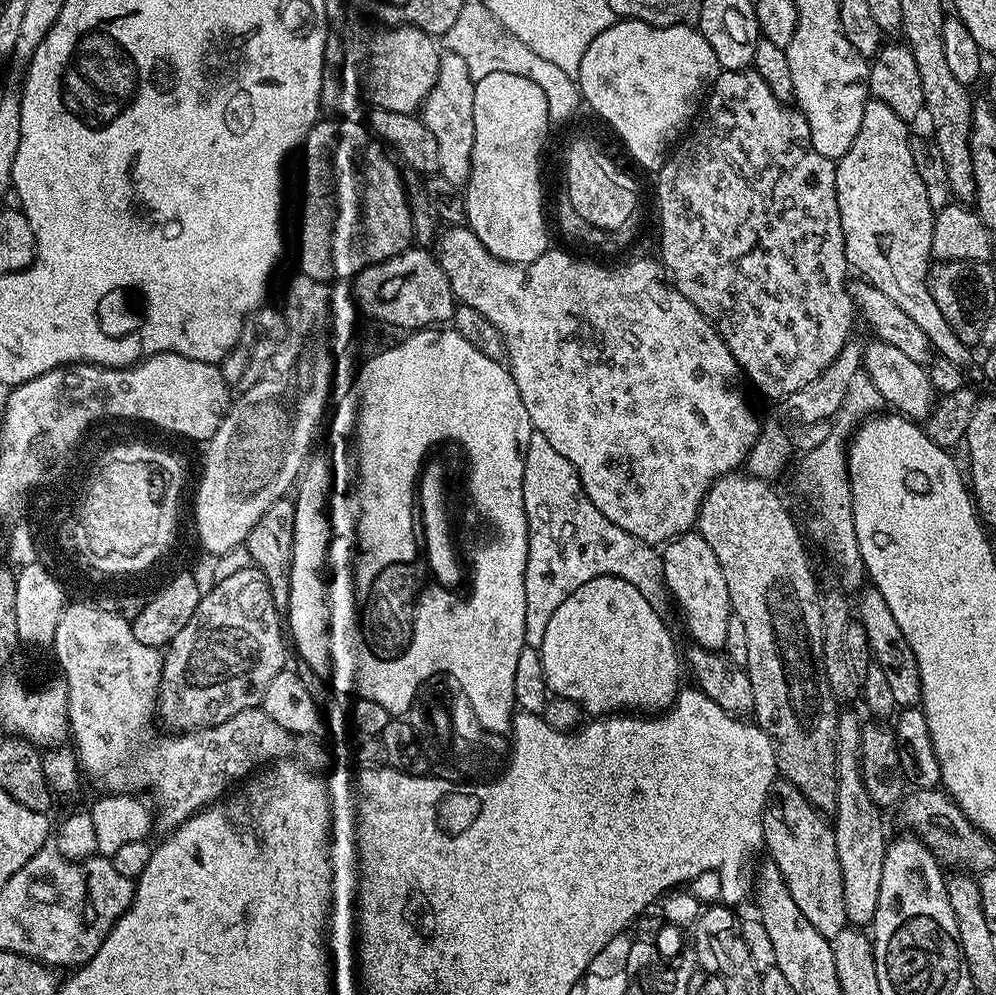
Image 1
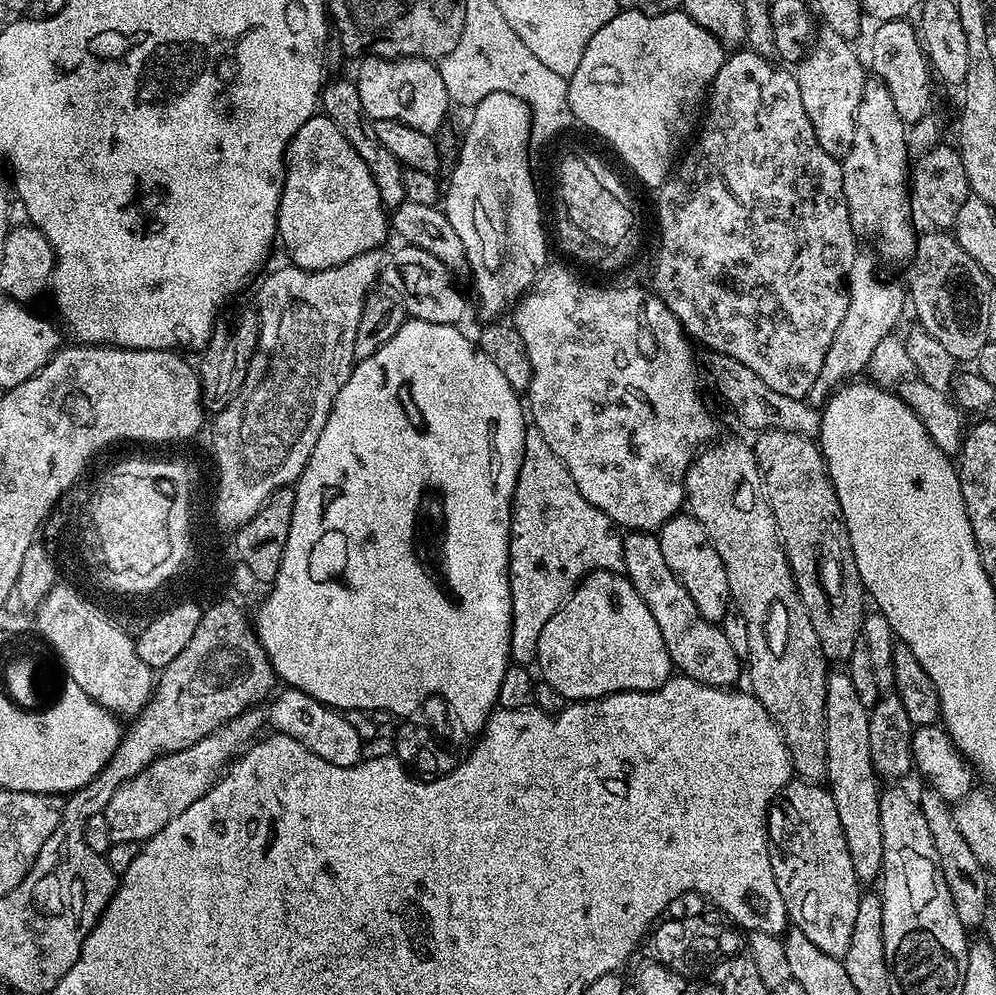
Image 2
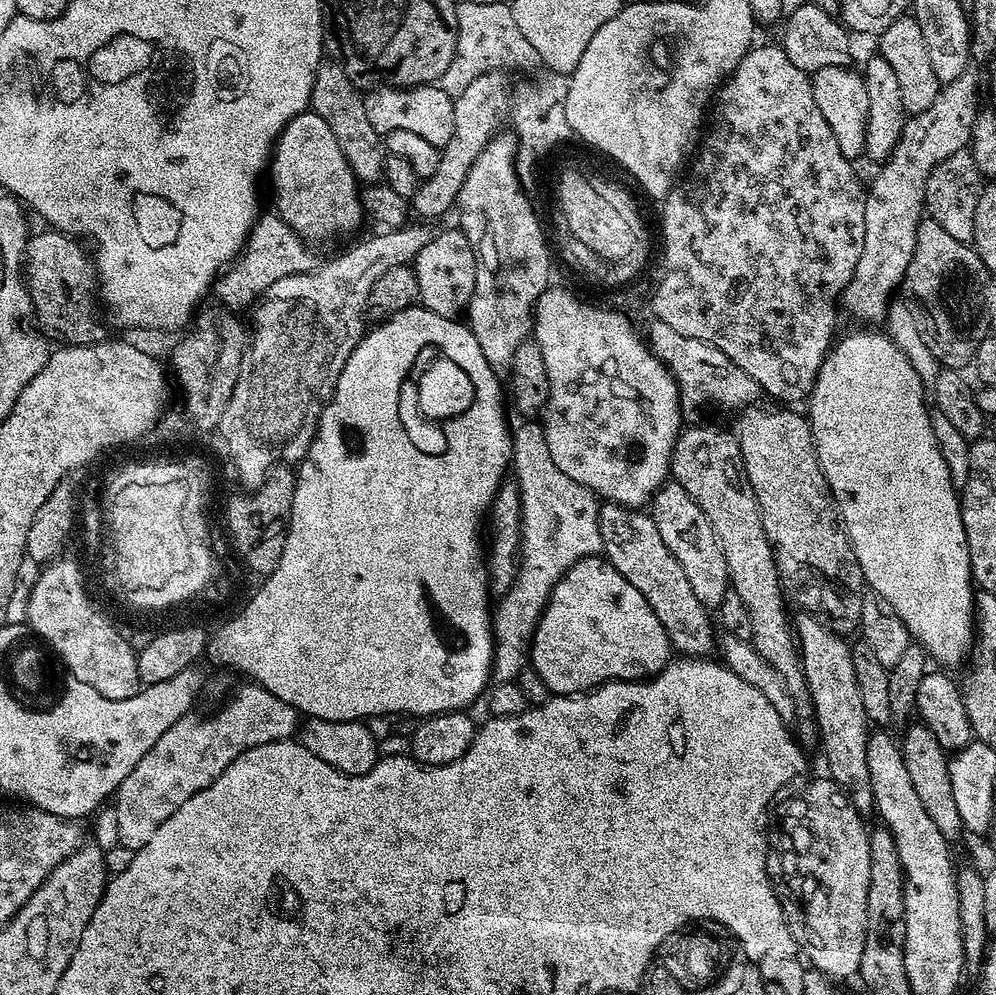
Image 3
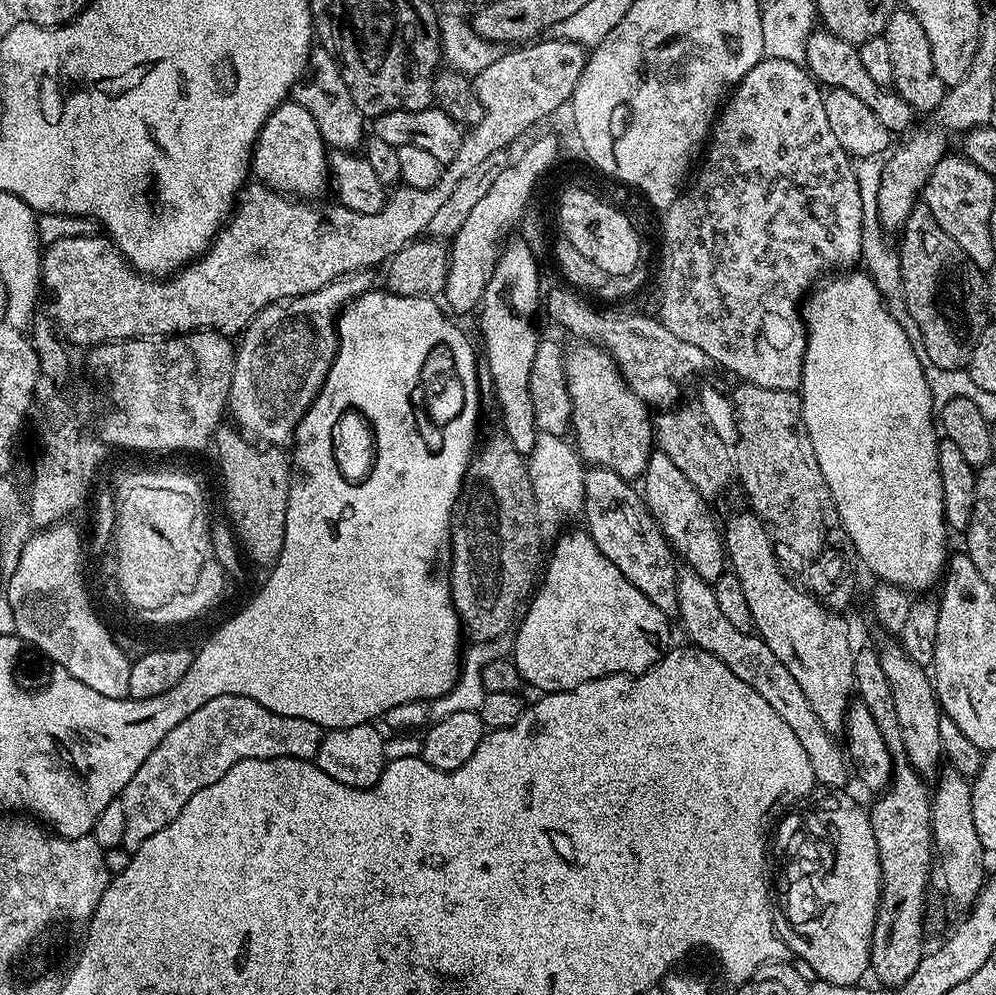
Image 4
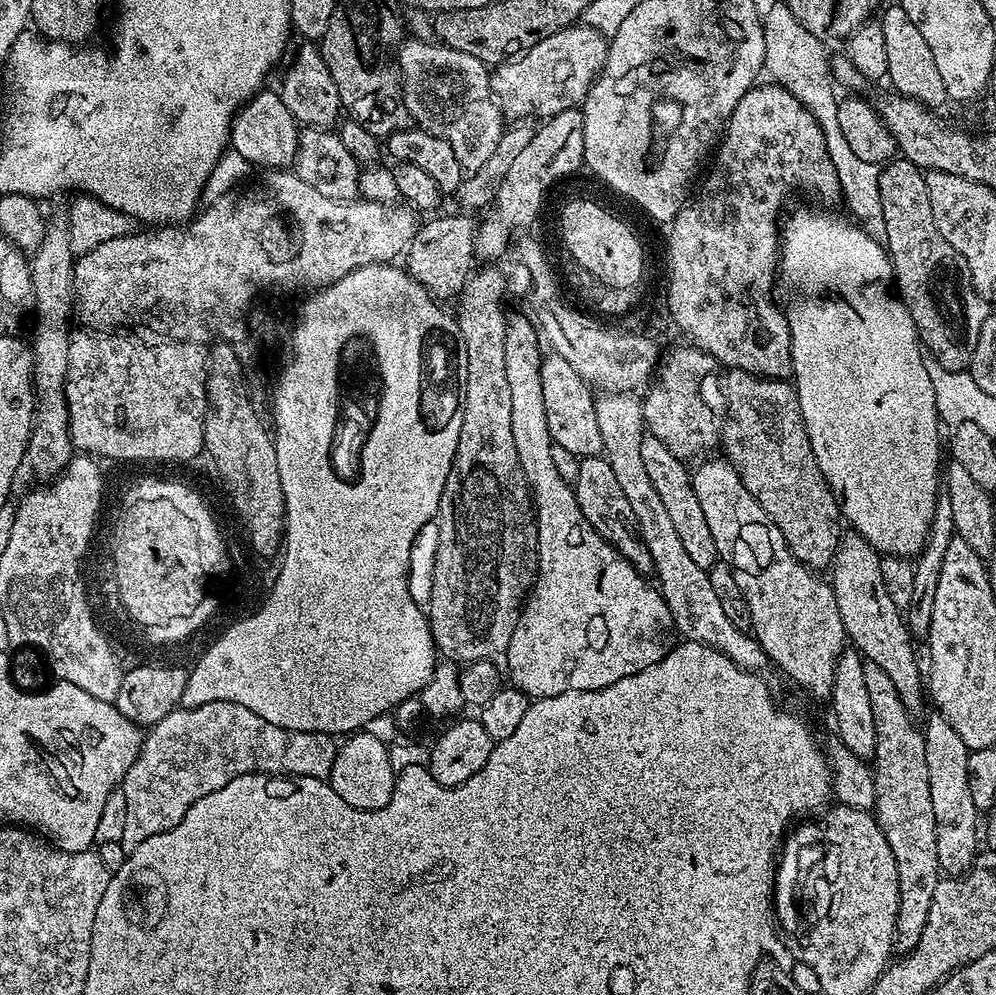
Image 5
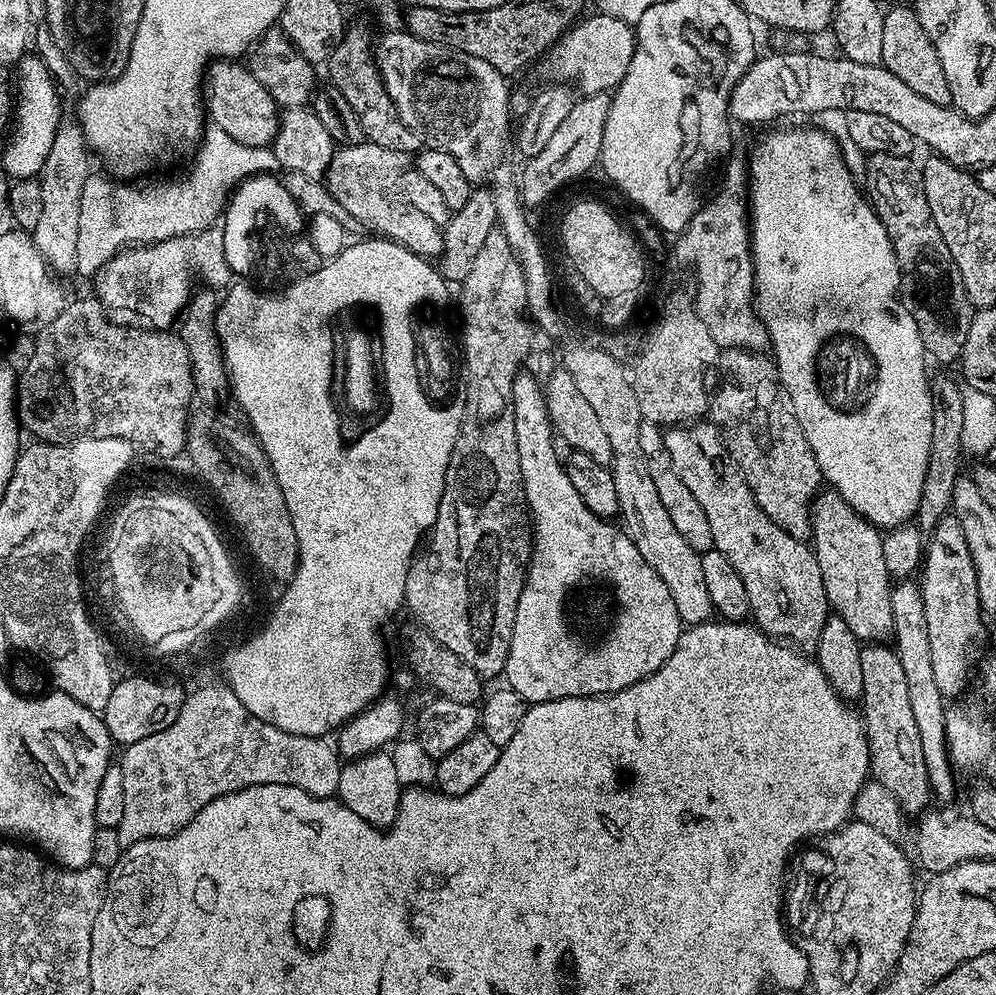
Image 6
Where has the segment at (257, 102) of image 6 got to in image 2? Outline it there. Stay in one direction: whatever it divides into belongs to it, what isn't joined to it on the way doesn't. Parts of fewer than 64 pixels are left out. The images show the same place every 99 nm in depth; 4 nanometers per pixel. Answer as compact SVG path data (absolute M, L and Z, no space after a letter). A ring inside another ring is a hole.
M323 114L311 116L294 134L284 153L282 165L282 187L280 189L280 205L276 211L276 231L279 243L284 243L288 256L297 268L326 270L334 266L342 266L342 262L350 262L350 258L358 258L358 254L377 251L387 236L390 236L390 216L385 204L380 200L378 186L374 186L374 178L358 158L354 146L346 142L342 130L330 122Z

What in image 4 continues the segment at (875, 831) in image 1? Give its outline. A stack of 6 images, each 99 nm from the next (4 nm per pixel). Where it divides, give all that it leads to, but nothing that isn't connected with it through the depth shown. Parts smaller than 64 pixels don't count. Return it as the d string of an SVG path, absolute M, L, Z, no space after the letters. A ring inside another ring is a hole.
M751 510L743 511L729 518L728 525L723 525L722 535L727 563L734 569L738 582L742 582L746 603L750 605L753 629L798 681L822 726L833 734L843 733L848 705L856 691L856 652L845 617L821 604L781 568L764 521Z

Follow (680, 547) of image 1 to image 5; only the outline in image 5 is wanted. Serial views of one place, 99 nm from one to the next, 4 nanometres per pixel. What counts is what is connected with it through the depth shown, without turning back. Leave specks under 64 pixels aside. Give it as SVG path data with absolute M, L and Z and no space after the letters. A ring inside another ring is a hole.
M646 434L642 438L642 462L646 466L650 482L654 482L654 490L658 490L658 498L662 498L669 517L674 522L674 531L678 533L686 554L690 554L691 560L697 566L702 566L706 570L714 567L718 562L714 534L710 534L710 526L702 514L698 494L694 494L692 477L685 461L674 458L674 454L670 454L670 450L666 450L666 446L658 442L658 438Z

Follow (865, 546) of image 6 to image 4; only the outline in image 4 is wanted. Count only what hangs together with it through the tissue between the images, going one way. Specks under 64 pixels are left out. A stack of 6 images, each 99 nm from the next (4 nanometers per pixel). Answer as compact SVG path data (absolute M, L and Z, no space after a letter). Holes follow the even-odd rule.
M899 643L879 645L878 651L882 670L886 673L886 682L890 682L890 694L894 694L894 710L898 713L898 726L902 733L902 746L906 750L906 758L925 781L935 781L941 771L945 755L940 729L942 709L940 701L936 699L933 677L927 667L912 661Z

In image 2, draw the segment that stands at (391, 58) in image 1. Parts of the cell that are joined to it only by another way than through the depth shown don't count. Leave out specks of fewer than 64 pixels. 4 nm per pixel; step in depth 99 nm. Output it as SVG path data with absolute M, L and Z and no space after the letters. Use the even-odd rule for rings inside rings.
M368 54L363 58L365 60L354 75L354 83L358 98L362 98L362 110L366 110L369 120L397 120L423 132L439 133L448 116L450 101L442 74L433 61L423 60L421 56L387 60L384 56Z

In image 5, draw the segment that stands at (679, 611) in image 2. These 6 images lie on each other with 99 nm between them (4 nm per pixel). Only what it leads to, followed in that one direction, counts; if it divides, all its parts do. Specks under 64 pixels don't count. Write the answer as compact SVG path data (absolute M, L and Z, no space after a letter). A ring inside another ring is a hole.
M603 455L583 457L576 465L576 479L574 481L578 506L582 506L582 514L586 514L586 522L610 542L622 554L634 570L645 574L653 571L650 550L642 542L639 532L636 530L636 519L634 510L630 510L630 501L626 494L622 494L622 486L618 486L618 478L614 470L610 470L610 462Z

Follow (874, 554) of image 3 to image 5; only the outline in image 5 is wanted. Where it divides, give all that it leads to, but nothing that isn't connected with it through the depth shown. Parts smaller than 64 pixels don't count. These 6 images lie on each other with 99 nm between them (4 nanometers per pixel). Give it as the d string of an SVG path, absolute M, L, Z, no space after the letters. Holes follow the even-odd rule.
M796 208L792 217L782 224L780 237L780 263L778 265L778 288L784 291L782 311L790 332L790 354L792 355L792 374L796 397L800 403L800 413L814 450L814 458L840 506L840 515L852 523L851 531L860 536L869 546L884 556L912 558L923 550L928 534L928 524L935 510L938 495L938 471L941 469L940 448L936 445L936 395L930 386L930 374L926 374L925 355L922 353L920 335L916 332L914 318L894 291L892 262L888 258L885 245L879 239L872 239L857 223L828 212L815 212L812 208ZM908 476L928 476L928 500L908 500Z

